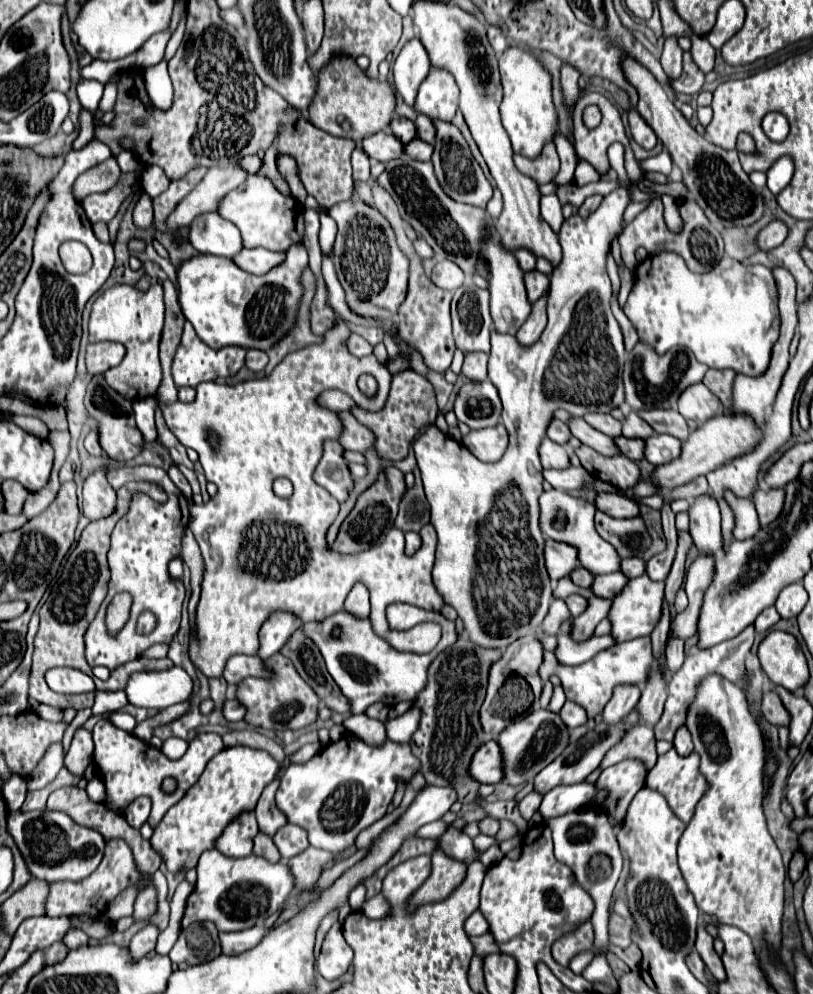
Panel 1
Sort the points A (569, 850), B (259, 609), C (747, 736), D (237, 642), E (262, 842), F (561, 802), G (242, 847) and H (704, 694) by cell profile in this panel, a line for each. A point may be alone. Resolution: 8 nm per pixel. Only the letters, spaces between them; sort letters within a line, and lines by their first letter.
A
B D
C H
E
F
G

